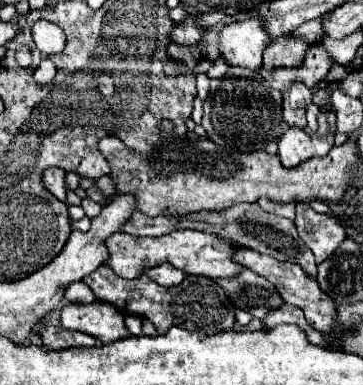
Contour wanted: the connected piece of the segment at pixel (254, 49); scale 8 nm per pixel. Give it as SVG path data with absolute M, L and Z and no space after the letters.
M244 19L224 25L218 33L218 51L228 65L246 69L262 67L262 51L266 49L268 33L264 33L262 19Z

